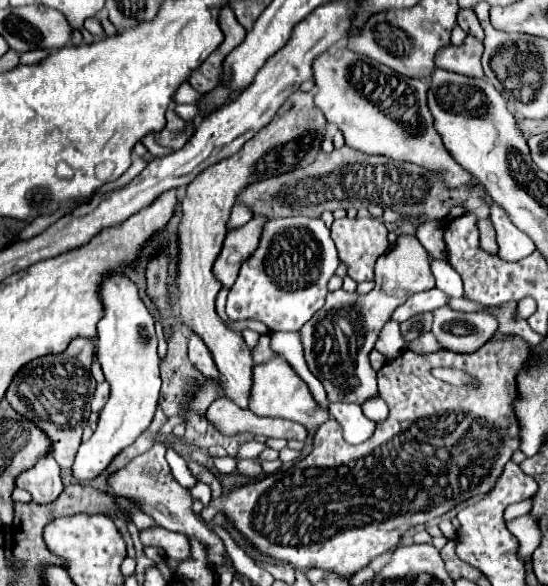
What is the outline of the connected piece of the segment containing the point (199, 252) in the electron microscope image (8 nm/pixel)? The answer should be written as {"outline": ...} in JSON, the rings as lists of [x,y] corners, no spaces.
{"outline":[[[295,91],[287,103],[279,107],[271,123],[267,123],[251,141],[247,141],[235,155],[207,167],[193,183],[187,185],[187,193],[181,201],[183,221],[179,225],[179,313],[187,329],[195,331],[209,347],[213,361],[225,381],[225,397],[237,403],[241,409],[249,409],[251,385],[253,385],[253,357],[243,343],[241,333],[231,331],[215,313],[215,297],[221,289],[221,281],[213,273],[213,263],[221,251],[225,239],[225,225],[235,203],[235,195],[249,183],[281,175],[297,167],[307,167],[321,151],[325,137],[325,117],[313,103],[313,93]]]}

